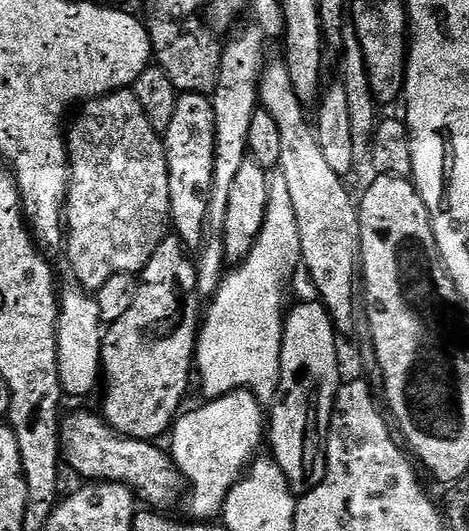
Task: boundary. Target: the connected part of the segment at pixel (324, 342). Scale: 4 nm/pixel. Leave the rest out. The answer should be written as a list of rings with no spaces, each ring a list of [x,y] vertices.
[[[319,300],[290,305],[283,318],[281,331],[281,379],[272,399],[273,414],[267,418],[267,442],[273,445],[272,461],[285,473],[289,487],[295,492],[313,490],[325,475],[325,440],[329,432],[329,422],[333,418],[333,401],[337,399],[337,389],[341,387],[341,358],[337,355],[339,335],[333,324],[329,309]]]

